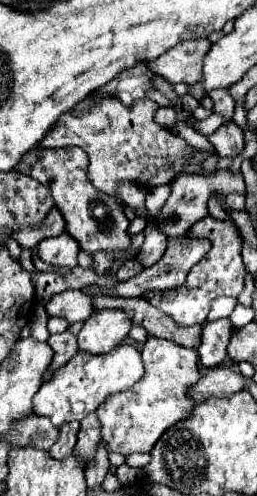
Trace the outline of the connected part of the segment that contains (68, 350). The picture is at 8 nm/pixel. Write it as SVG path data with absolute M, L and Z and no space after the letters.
M68 331L58 333L58 335L50 335L48 345L50 345L50 347L52 347L52 351L54 351L52 363L50 363L50 367L48 367L48 371L50 371L50 373L52 373L52 371L56 371L58 367L66 365L66 363L76 355L76 351L78 351L76 337L74 337L72 333L68 333Z

